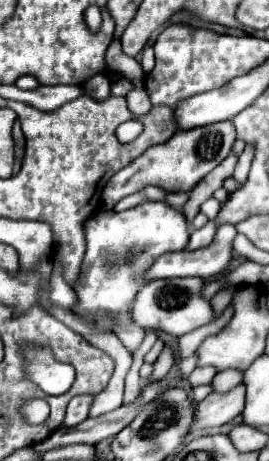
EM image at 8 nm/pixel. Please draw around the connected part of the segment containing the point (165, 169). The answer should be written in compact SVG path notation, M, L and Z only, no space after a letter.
M231 121L213 123L207 127L195 127L189 131L177 131L169 141L149 147L143 155L115 173L104 187L101 199L106 210L113 209L113 205L137 191L143 191L147 185L157 185L171 191L191 191L209 171L213 171L231 151L231 141L235 143L235 127Z

